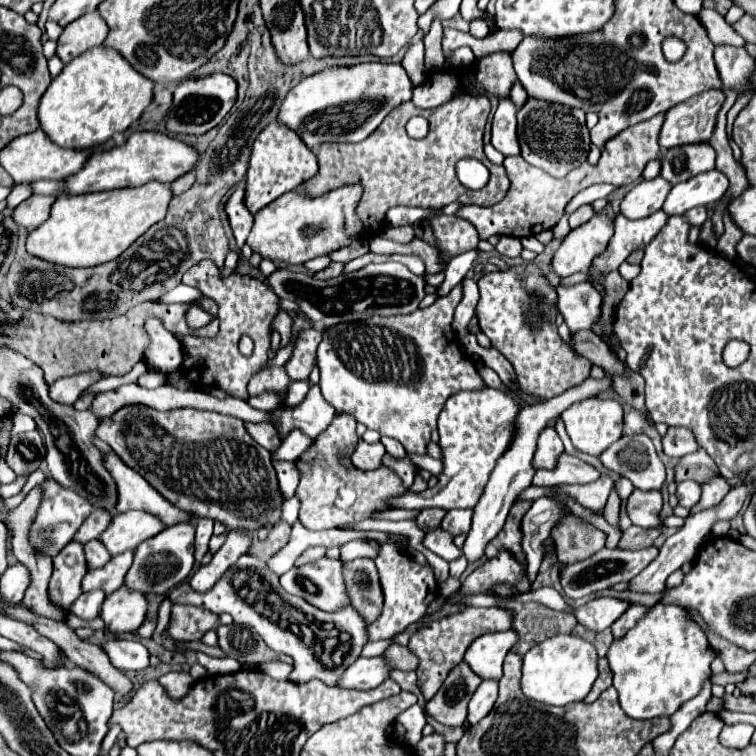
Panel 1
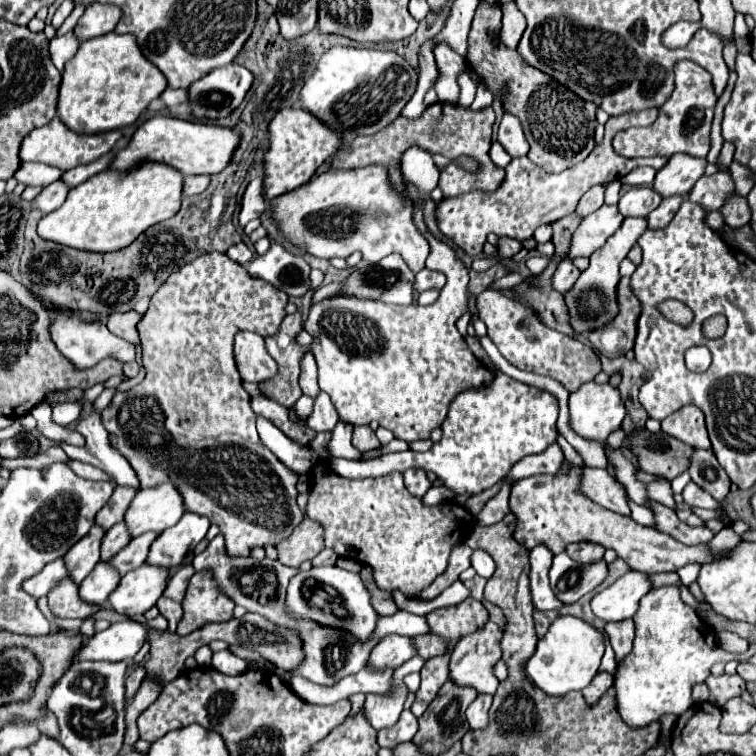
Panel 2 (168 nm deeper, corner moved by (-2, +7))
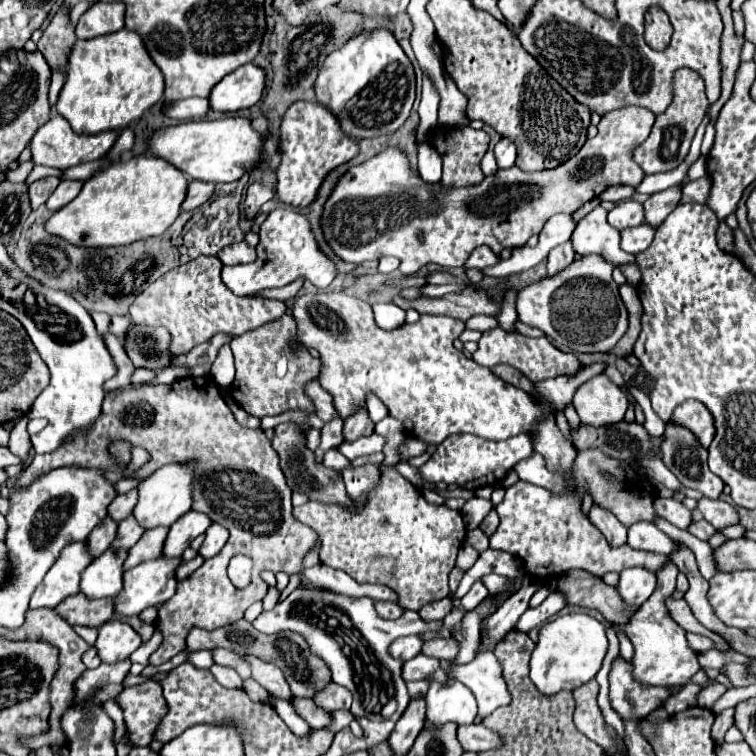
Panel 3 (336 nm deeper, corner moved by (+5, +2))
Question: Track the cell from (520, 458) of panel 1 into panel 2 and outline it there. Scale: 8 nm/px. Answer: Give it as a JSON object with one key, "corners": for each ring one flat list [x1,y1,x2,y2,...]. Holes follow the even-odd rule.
{"corners":[[481,549,473,551,473,555,471,555,471,567,477,571,477,575,481,575,485,579,489,579,493,575,493,571,495,571,493,559,489,557,489,553,485,553]]}

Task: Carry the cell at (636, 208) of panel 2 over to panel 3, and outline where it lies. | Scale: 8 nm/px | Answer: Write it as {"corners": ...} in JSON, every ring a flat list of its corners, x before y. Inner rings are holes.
{"corners":[[634,200,620,202,620,204,616,204,616,208,612,212,608,212,608,222,616,230,640,226,644,222,644,208,640,202,634,202]]}

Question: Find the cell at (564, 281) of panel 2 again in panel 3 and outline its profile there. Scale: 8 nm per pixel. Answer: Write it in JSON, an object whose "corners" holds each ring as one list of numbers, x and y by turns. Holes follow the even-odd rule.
{"corners":[[570,240,560,244,560,246,556,246,556,248,552,248,550,254,548,254,548,274,552,276,552,274,564,270,574,260,574,254,576,252,574,252]]}

